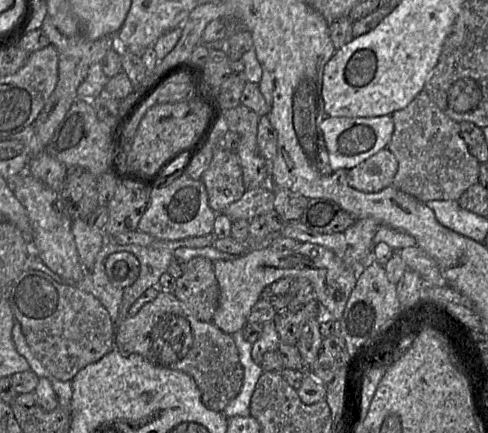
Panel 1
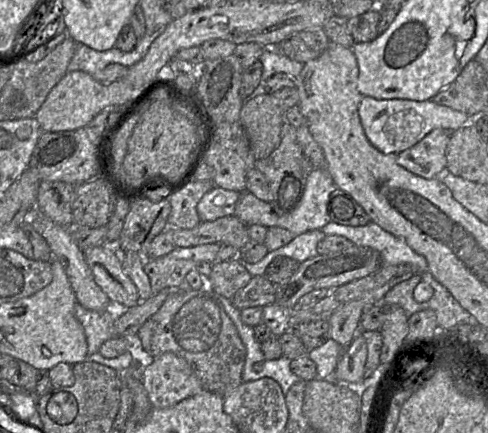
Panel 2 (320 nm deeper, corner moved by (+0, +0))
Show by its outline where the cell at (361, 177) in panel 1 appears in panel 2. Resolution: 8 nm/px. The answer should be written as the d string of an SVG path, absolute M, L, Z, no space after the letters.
M440 128L432 130L417 144L399 153L397 163L422 178L437 178L446 168L446 149L450 132Z

